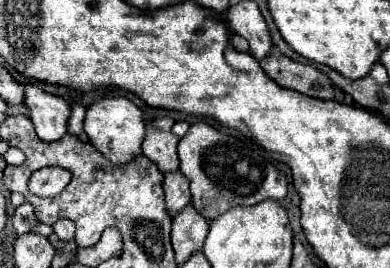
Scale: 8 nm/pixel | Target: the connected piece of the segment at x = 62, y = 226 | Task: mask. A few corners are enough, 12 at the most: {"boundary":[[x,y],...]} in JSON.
{"boundary":[[69,220],[53,224],[61,242],[75,240],[75,226]]}

